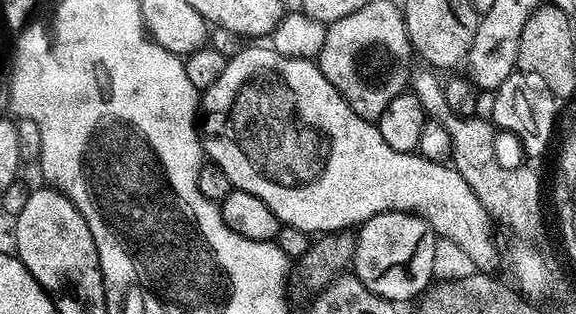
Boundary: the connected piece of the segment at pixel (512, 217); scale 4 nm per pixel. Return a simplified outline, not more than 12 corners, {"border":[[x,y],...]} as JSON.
{"border":[[434,69],[409,90],[451,141],[455,170],[492,219],[539,230],[539,174],[495,155],[497,130],[462,118]]}

